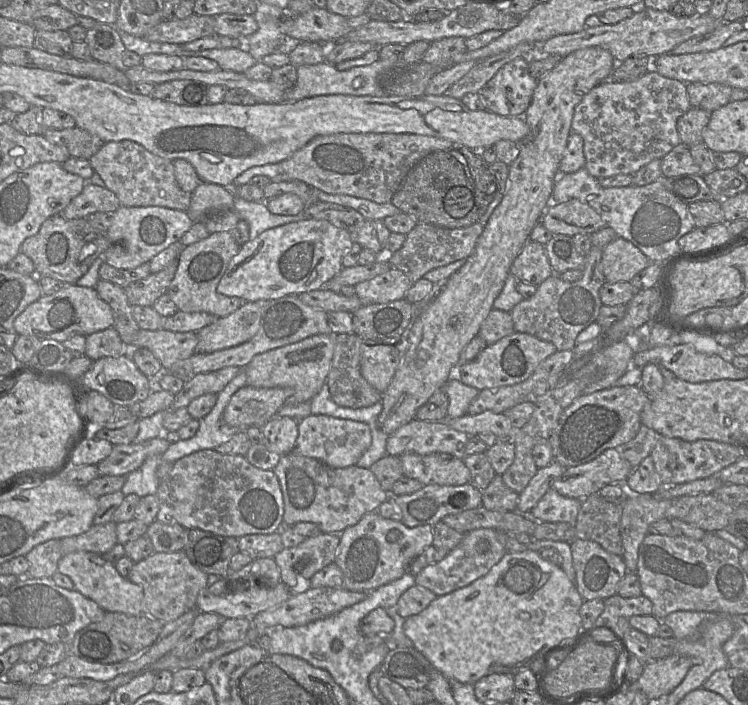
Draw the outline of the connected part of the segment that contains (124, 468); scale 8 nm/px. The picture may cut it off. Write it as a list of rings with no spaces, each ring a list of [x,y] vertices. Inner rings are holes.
[[[156,437],[140,444],[113,445],[108,457],[97,464],[100,476],[126,476],[138,469],[151,456],[162,456],[170,443]]]

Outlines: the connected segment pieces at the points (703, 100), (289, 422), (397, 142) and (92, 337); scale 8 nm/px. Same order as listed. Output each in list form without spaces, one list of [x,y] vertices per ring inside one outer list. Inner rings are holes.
[[[689,83],[687,93],[692,107],[712,112],[726,104],[731,99],[732,87],[718,83]]]
[[[276,415],[261,427],[261,432],[267,449],[282,456],[294,451],[298,421],[289,416]]]
[[[343,133],[317,136],[282,161],[281,174],[329,194],[390,202],[409,171],[426,155],[455,146],[450,140],[411,133]]]
[[[114,327],[95,332],[86,337],[85,355],[93,361],[104,357],[118,357],[129,354],[130,350],[123,343]]]

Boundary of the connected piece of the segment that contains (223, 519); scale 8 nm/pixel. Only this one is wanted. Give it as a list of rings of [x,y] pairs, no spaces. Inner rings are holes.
[[[204,449],[186,455],[173,463],[170,472],[160,480],[156,494],[159,511],[156,520],[179,524],[187,530],[198,528],[222,536],[239,538],[250,534],[271,534],[282,527],[284,499],[273,470],[253,466],[244,456]]]

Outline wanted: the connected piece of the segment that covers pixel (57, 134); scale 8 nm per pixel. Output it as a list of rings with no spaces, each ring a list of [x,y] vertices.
[[[77,126],[63,130],[44,129],[43,136],[48,141],[66,148],[70,157],[86,160],[104,144],[99,137]]]

